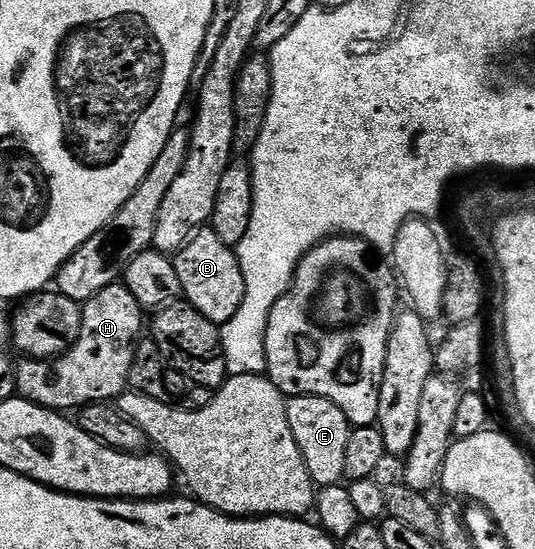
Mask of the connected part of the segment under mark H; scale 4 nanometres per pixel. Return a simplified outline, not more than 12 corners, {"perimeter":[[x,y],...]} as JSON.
{"perimeter":[[124,283],[84,302],[64,356],[18,364],[17,393],[77,411],[129,389],[141,304]]}

